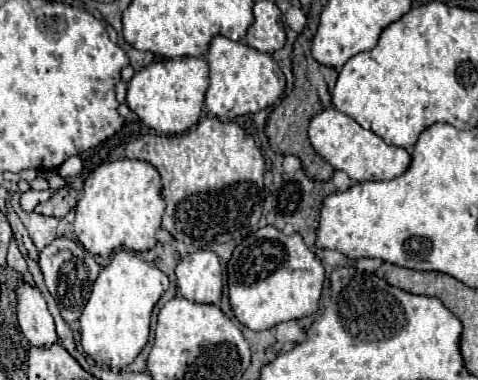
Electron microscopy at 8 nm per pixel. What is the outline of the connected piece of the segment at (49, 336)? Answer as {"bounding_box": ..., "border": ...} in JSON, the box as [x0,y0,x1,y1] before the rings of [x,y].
{"bounding_box":[16,283,58,347],"border":[[[20,283],[16,289],[18,295],[18,325],[32,347],[52,347],[58,343],[54,329],[54,319],[46,307],[44,297],[36,287]]]}

